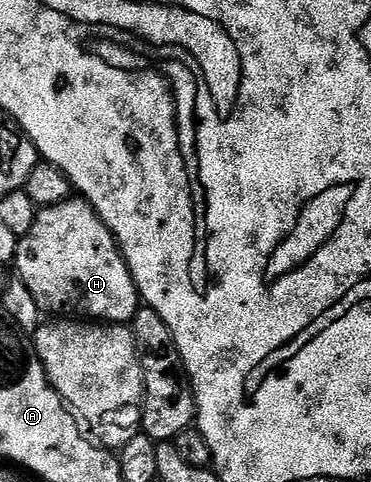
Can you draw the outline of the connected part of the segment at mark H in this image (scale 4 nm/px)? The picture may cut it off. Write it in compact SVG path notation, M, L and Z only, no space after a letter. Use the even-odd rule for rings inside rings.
M85 199L61 201L59 205L39 209L28 235L18 238L17 265L17 276L27 285L28 291L32 291L32 299L36 299L43 314L54 313L50 315L62 319L89 319L94 323L126 325L133 322L139 311L138 288L118 249L118 242Z

